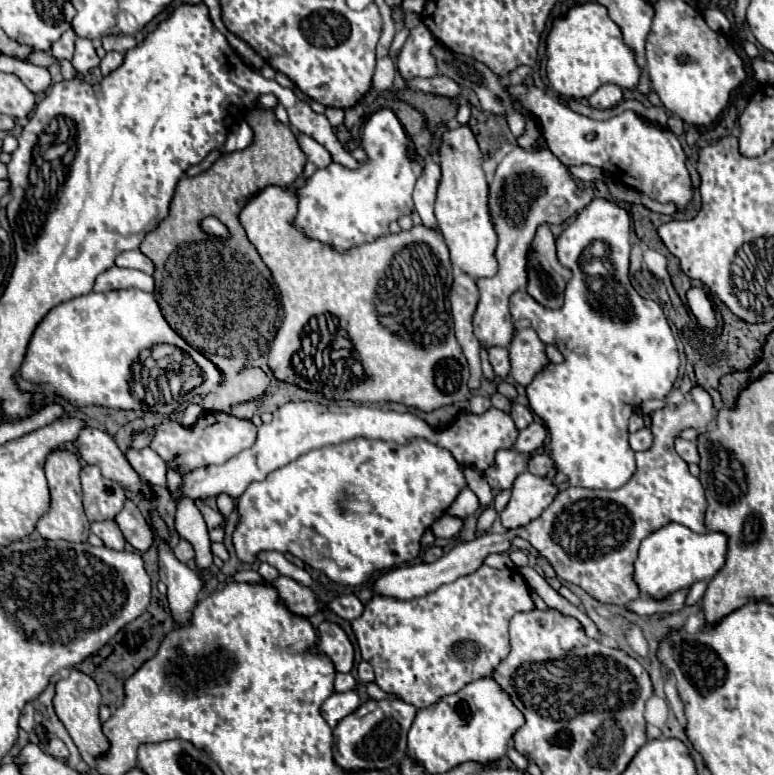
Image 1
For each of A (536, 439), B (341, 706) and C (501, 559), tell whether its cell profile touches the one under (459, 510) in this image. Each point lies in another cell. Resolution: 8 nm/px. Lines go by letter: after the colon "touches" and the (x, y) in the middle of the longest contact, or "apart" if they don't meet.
A: apart
B: apart
C: apart

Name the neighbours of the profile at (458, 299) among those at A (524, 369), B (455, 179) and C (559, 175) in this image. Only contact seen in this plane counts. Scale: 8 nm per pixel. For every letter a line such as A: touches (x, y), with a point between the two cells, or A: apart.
A: apart
B: touches (467, 274)
C: touches (475, 311)

